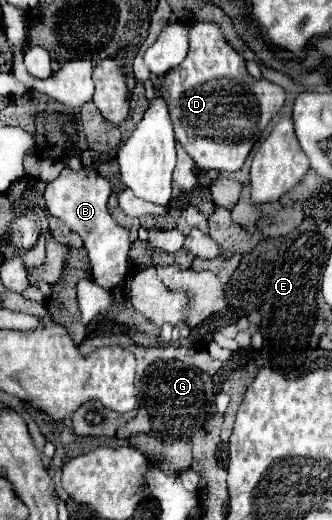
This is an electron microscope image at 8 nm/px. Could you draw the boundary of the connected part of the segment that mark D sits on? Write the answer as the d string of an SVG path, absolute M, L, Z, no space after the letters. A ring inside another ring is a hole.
M196 22L190 26L190 52L186 60L174 70L160 76L156 82L160 96L168 104L176 140L184 146L184 150L202 170L240 170L256 140L264 132L266 124L284 104L284 90L268 80L254 80L246 70L244 58L224 40L220 28L208 22Z

